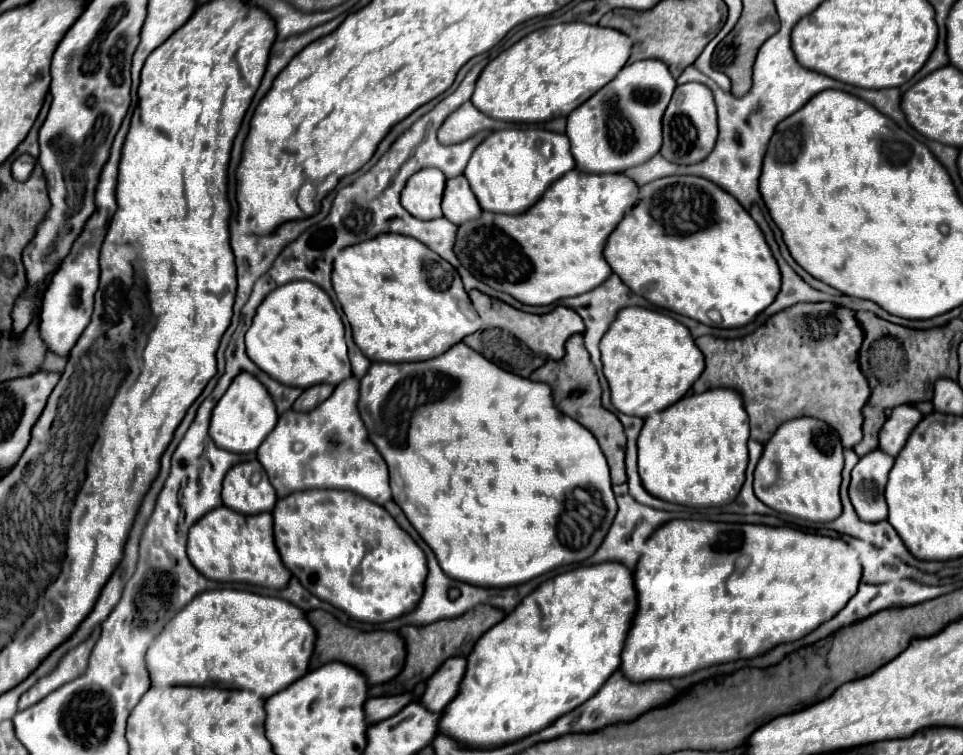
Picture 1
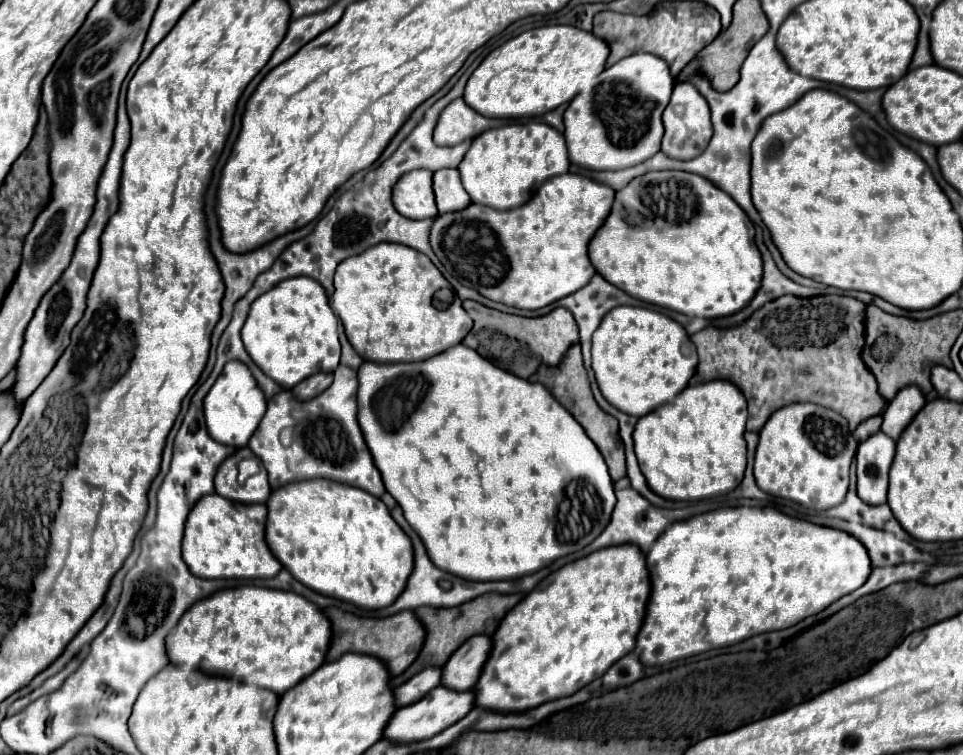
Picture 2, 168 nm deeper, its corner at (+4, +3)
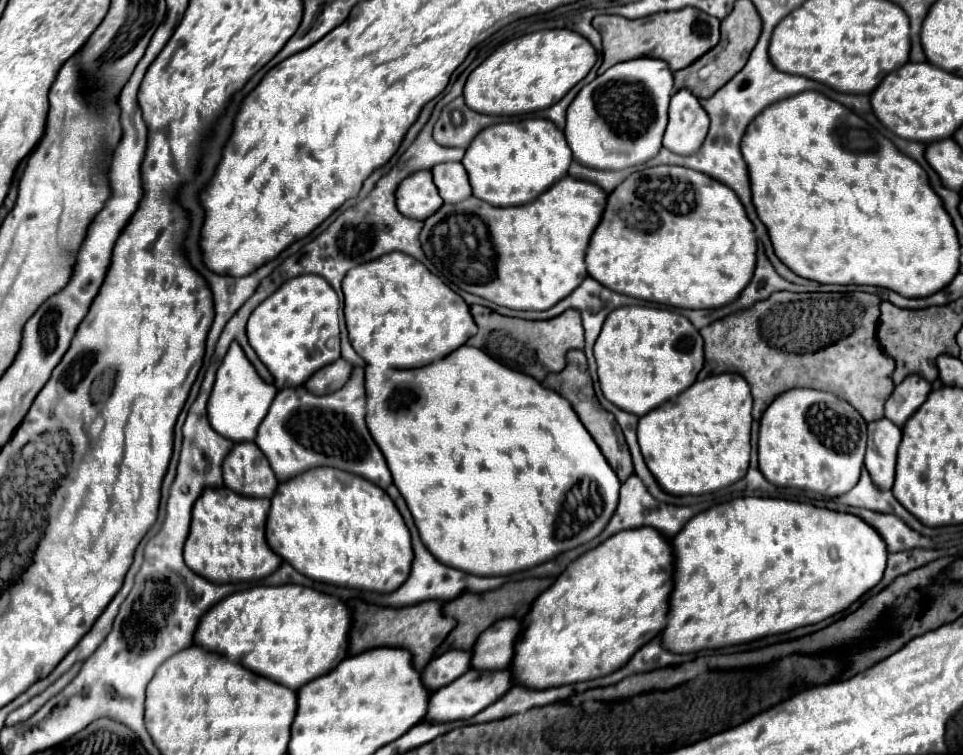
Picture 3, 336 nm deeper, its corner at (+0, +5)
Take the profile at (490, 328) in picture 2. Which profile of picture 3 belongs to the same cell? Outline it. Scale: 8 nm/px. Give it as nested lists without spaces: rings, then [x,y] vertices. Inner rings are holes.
[[[472,305],[470,309],[478,325],[478,333],[468,341],[468,345],[486,351],[502,365],[518,373],[528,373],[538,381],[542,381],[546,373],[562,371],[566,367],[566,353],[570,349],[584,349],[582,319],[580,313],[574,309],[568,309],[548,321],[524,321],[514,317],[502,317],[482,305]]]

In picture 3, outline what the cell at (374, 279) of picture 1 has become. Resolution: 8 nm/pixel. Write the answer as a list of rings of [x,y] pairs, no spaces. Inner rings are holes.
[[[398,251],[350,269],[342,291],[350,343],[368,365],[422,367],[450,355],[478,333],[464,299],[414,257]]]

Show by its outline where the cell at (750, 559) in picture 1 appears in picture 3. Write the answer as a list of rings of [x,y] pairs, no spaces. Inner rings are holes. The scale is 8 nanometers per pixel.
[[[742,497],[710,507],[690,519],[672,539],[672,545],[676,557],[674,591],[668,623],[662,631],[662,645],[672,653],[698,653],[702,649],[750,643],[820,623],[846,611],[876,587],[882,581],[888,559],[882,535],[856,515],[772,497]]]

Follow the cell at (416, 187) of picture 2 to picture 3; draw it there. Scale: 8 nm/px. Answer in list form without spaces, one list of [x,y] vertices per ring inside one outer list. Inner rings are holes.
[[[418,171],[406,177],[396,191],[396,207],[402,215],[418,221],[424,221],[438,211],[438,207],[442,207],[442,197],[432,181],[432,173]]]

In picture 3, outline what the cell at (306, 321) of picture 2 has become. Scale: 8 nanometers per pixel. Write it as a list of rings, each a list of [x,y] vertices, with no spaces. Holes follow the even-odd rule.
[[[300,275],[286,281],[254,309],[248,319],[248,341],[272,373],[278,389],[304,385],[314,371],[340,357],[338,309],[340,299],[336,291],[318,275]]]

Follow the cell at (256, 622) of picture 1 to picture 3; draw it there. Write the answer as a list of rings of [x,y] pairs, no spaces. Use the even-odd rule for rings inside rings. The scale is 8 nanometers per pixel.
[[[304,585],[250,587],[214,605],[202,617],[194,643],[298,691],[310,679],[332,671],[346,657],[350,611],[342,599]]]

